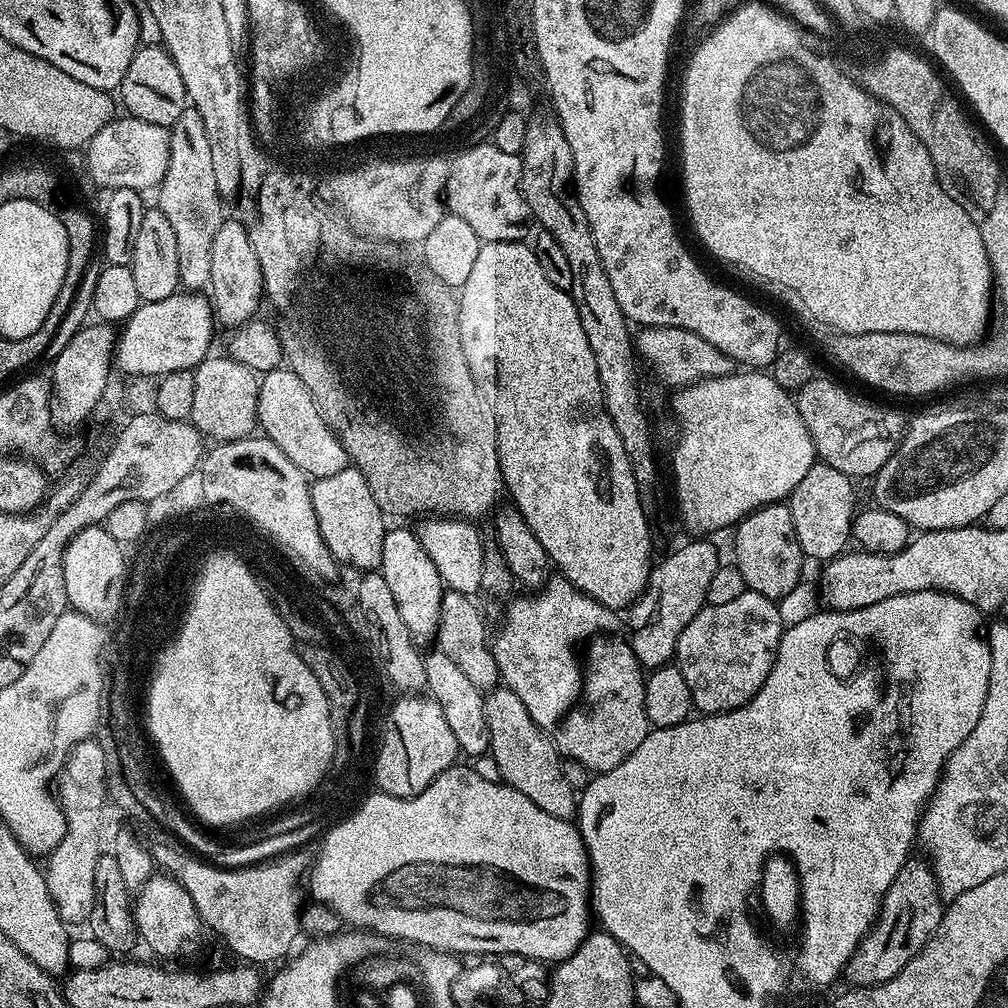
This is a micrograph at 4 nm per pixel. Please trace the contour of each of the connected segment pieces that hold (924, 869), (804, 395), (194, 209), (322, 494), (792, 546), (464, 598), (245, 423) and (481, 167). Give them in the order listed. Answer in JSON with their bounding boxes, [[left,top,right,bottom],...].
[[844,859,946,988],[794,378,905,477],[158,106,225,290],[310,466,386,570],[734,503,806,602],[434,591,501,690],[190,354,259,442],[446,142,530,241]]

